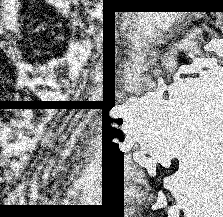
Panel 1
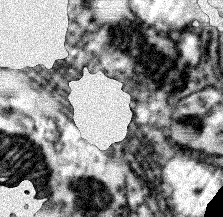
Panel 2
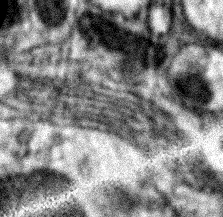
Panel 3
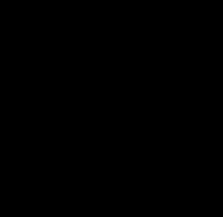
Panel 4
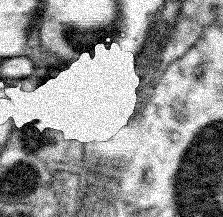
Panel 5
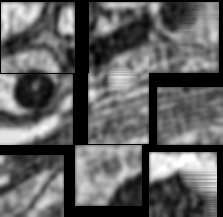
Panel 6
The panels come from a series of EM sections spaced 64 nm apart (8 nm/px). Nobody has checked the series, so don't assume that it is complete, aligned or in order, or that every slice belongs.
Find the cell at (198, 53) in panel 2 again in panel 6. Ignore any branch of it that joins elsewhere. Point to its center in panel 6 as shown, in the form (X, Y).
(69, 20)

